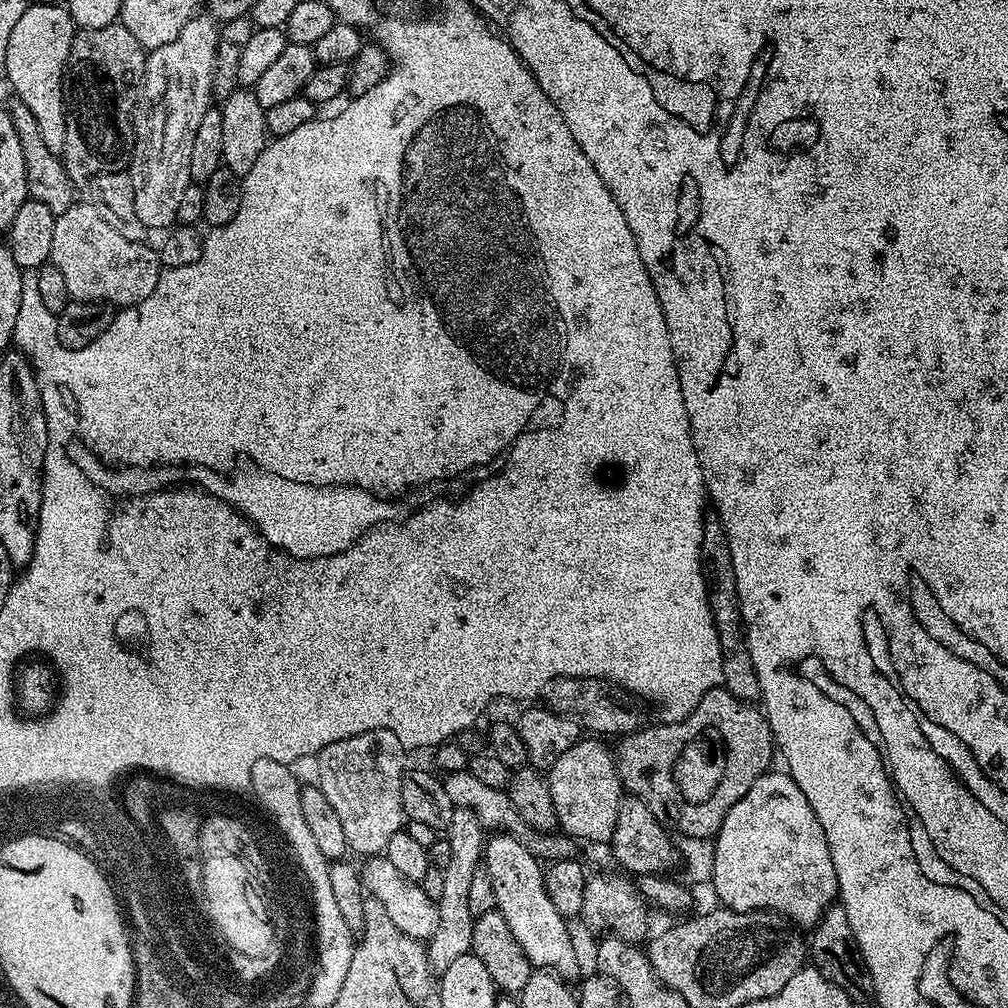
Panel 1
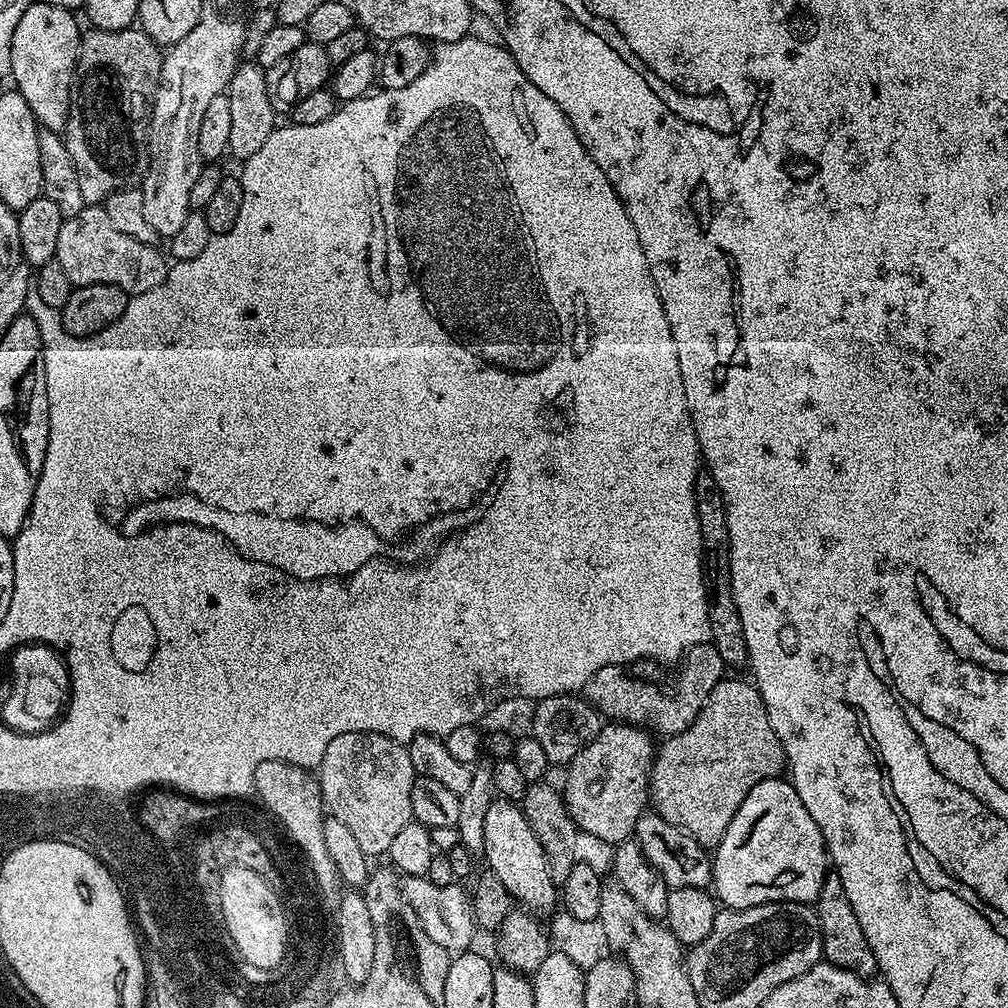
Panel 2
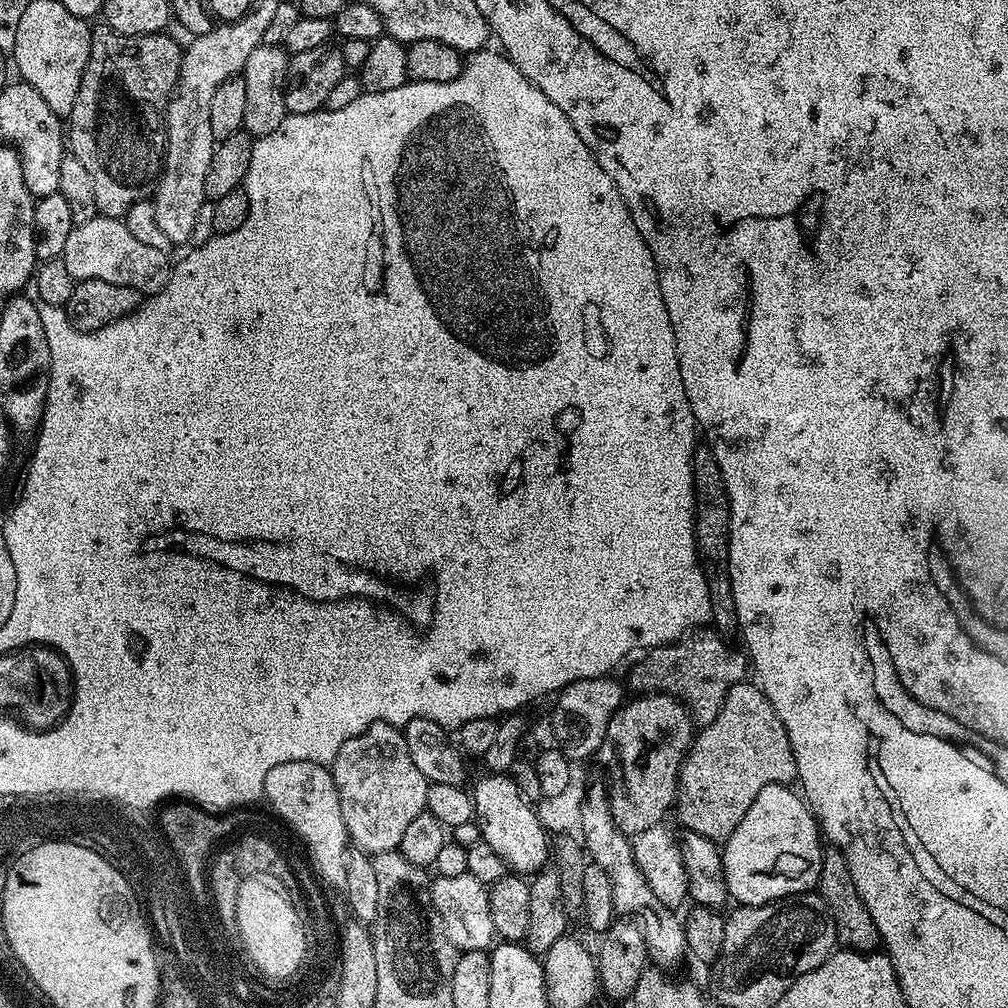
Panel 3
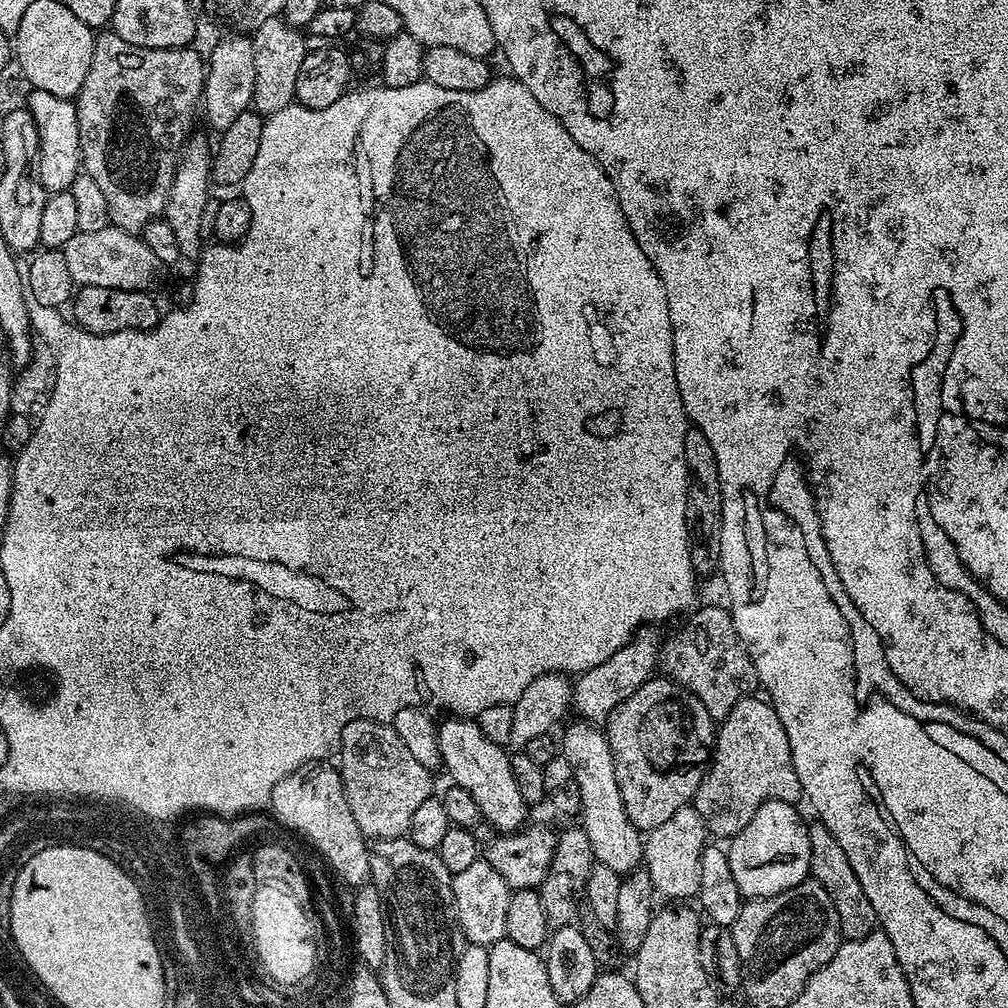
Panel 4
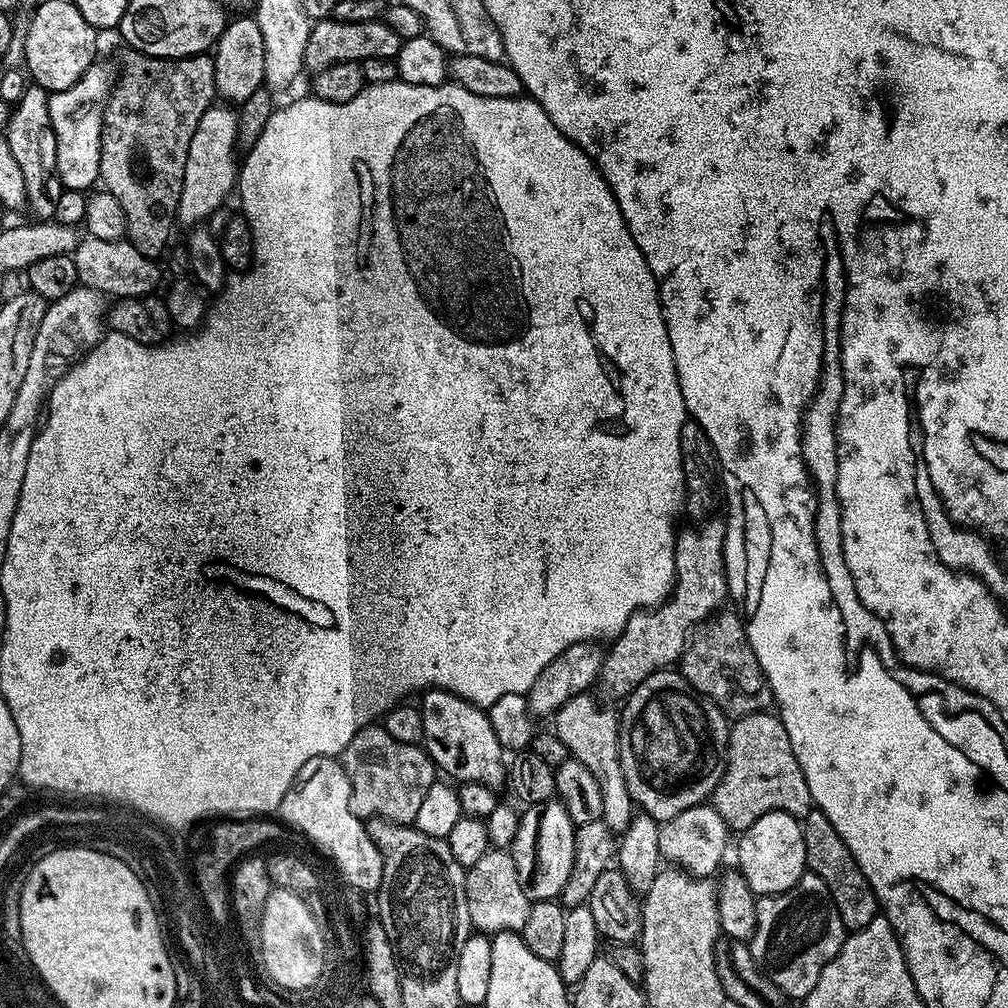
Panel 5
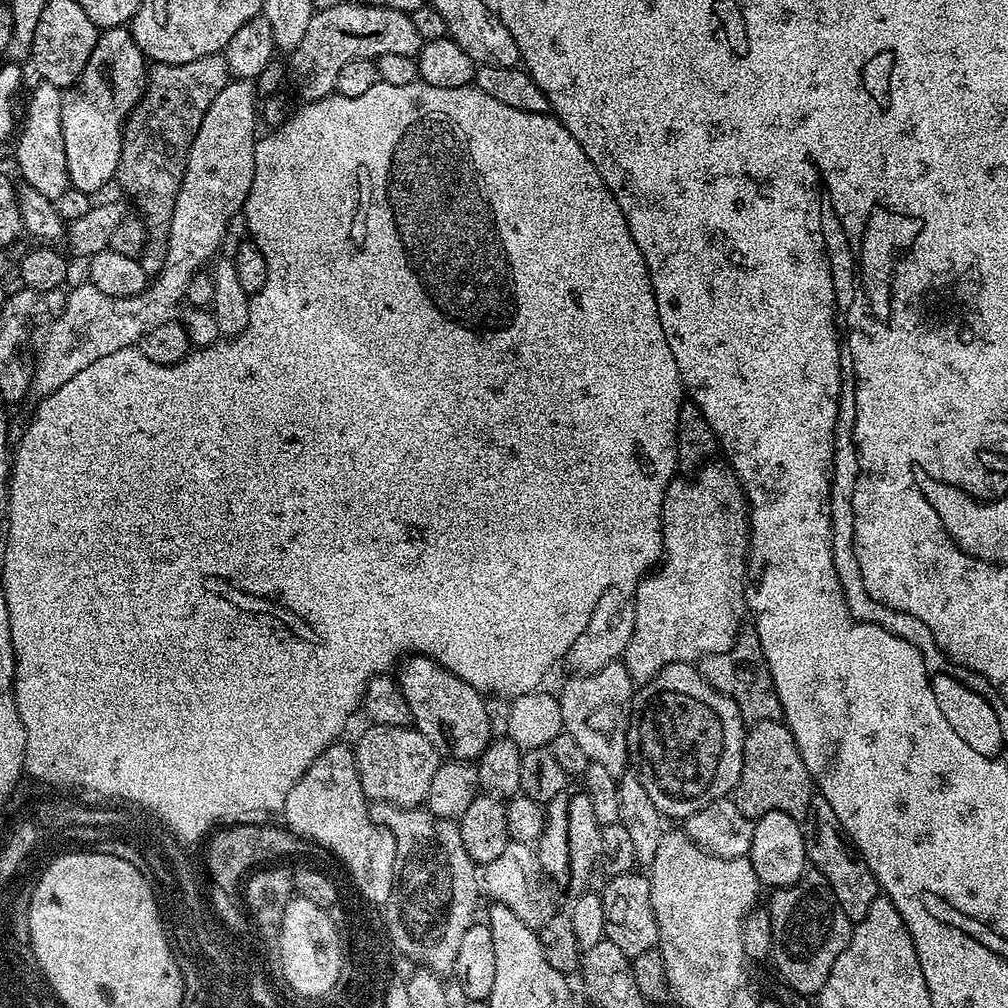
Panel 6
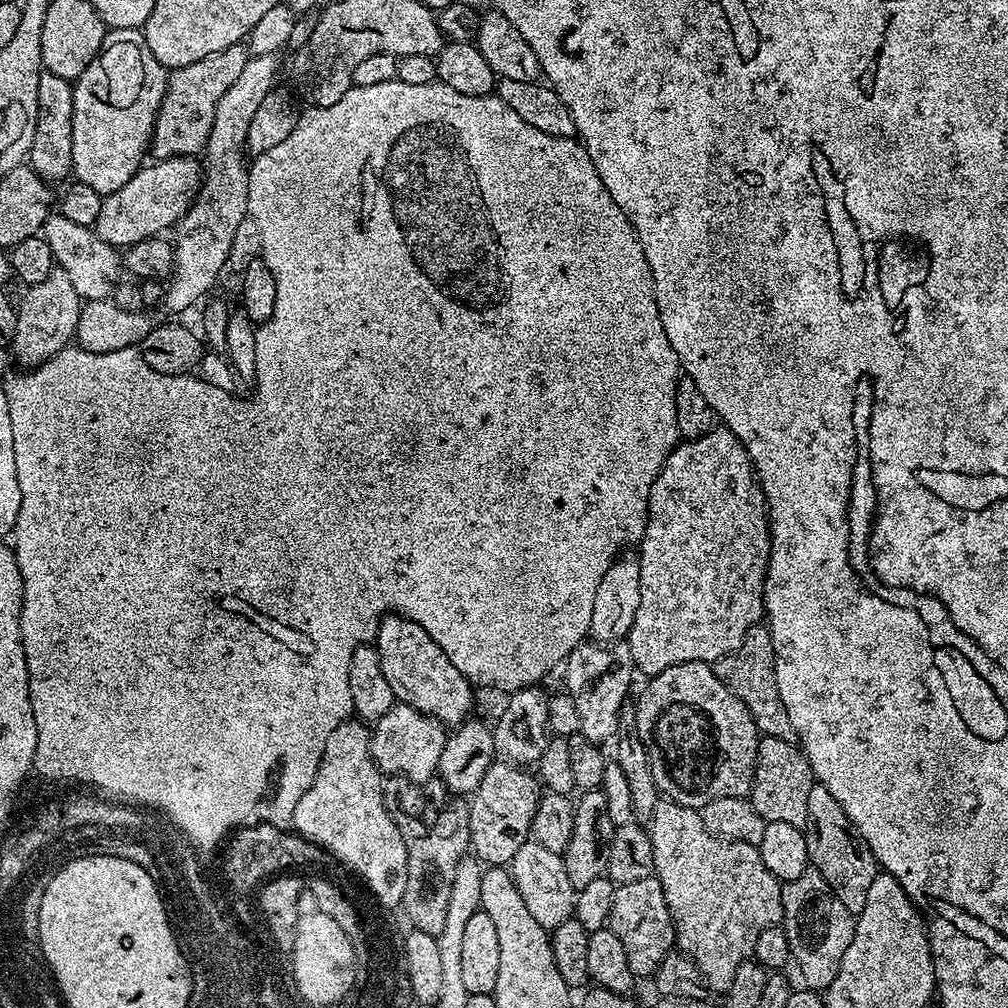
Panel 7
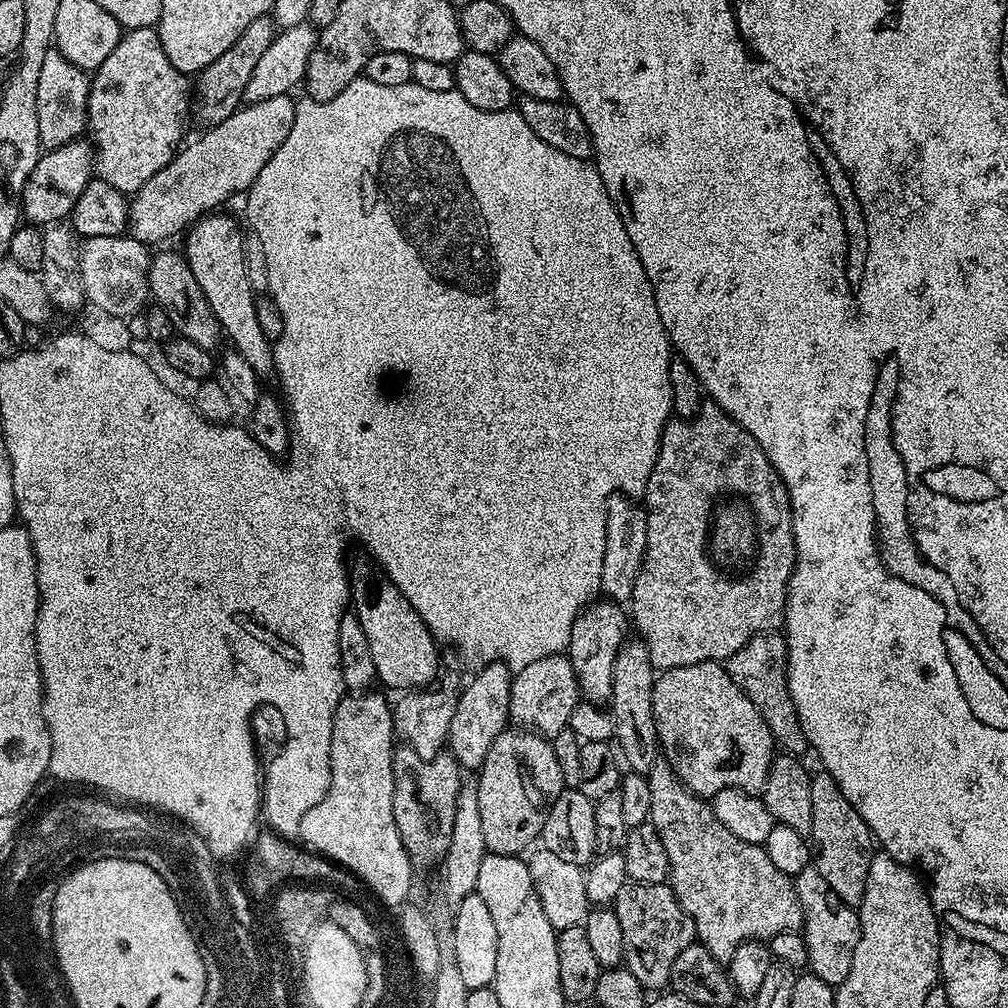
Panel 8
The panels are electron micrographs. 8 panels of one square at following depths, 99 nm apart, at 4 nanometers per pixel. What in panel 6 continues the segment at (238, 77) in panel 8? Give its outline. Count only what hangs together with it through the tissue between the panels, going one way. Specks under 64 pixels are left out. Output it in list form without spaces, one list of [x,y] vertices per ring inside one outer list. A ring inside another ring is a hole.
[[[223,55],[198,58],[185,64],[153,63],[148,68],[148,83],[144,93],[134,110],[124,122],[124,137],[122,138],[122,154],[115,179],[136,199],[139,215],[148,231],[148,241],[144,252],[138,257],[142,270],[146,270],[149,278],[160,273],[166,266],[168,253],[168,235],[170,234],[170,218],[174,218],[174,202],[178,198],[178,190],[182,186],[182,174],[186,170],[186,158],[190,146],[194,142],[194,134],[198,134],[198,126],[214,98],[228,85],[230,73]]]

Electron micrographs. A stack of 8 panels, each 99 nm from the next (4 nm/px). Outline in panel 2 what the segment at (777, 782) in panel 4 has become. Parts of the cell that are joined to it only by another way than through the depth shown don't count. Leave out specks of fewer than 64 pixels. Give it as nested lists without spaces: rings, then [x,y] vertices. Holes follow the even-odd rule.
[[[725,678],[710,690],[698,718],[686,730],[667,737],[664,745],[657,747],[648,773],[648,794],[653,809],[670,826],[682,830],[702,845],[714,850],[726,834],[726,826],[734,822],[738,806],[746,802],[746,794],[758,786],[758,782],[779,777],[785,771],[784,747],[770,726],[766,706],[755,683],[744,680]]]

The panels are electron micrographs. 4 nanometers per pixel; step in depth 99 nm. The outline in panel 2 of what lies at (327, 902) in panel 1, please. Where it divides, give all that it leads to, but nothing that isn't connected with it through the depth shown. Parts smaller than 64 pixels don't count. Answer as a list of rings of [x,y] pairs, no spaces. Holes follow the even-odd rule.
[[[271,760],[262,762],[256,767],[256,781],[259,787],[254,792],[259,803],[268,801],[276,812],[281,812],[281,816],[286,818],[286,822],[292,828],[292,833],[298,834],[300,844],[307,848],[306,856],[311,857],[318,890],[335,902],[339,901],[342,895],[342,881],[338,874],[338,866],[334,866],[330,853],[326,851],[326,842],[322,842],[322,826],[326,809],[324,799],[320,796],[319,779],[309,769],[299,768],[281,760]]]

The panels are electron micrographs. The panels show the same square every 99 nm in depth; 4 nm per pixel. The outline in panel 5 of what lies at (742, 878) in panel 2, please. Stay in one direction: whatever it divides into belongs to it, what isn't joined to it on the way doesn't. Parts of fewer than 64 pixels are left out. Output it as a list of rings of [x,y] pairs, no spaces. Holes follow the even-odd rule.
[[[785,812],[762,814],[739,837],[740,845],[736,848],[738,870],[746,878],[750,890],[757,897],[773,896],[790,890],[797,884],[806,871],[806,846],[804,829],[797,817]]]

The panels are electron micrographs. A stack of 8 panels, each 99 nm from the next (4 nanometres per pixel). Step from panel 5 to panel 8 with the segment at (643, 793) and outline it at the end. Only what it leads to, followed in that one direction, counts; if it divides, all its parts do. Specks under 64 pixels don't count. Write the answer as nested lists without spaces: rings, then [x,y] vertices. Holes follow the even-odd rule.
[[[707,660],[690,666],[663,669],[657,675],[652,691],[652,709],[659,751],[668,755],[665,757],[672,771],[694,795],[711,798],[718,794],[718,790],[727,788],[740,788],[743,792],[753,794],[763,793],[778,745],[754,702],[750,702],[734,678],[730,678],[723,663]]]

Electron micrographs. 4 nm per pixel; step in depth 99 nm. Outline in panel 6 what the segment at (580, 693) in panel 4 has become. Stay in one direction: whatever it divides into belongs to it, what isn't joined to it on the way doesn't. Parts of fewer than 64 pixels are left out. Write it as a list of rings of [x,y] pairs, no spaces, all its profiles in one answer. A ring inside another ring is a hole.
[[[716,463],[705,464],[687,478],[674,478],[664,495],[660,515],[664,554],[654,574],[645,576],[634,589],[634,634],[630,634],[630,642],[622,657],[630,678],[637,685],[653,680],[671,664],[696,662],[701,656],[730,650],[736,645],[736,637],[745,623],[744,586],[748,571],[750,505],[744,486],[735,472],[727,463]]]

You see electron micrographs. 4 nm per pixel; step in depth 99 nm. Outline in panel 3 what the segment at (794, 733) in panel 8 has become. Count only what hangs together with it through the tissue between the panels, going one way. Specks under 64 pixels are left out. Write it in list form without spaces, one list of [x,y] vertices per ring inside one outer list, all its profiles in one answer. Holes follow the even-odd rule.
[[[701,626],[676,641],[661,648],[649,648],[628,672],[626,684],[636,694],[673,696],[683,704],[697,729],[710,726],[724,703],[724,695],[735,684],[745,679],[746,656],[739,647],[731,648],[721,633],[708,626]]]

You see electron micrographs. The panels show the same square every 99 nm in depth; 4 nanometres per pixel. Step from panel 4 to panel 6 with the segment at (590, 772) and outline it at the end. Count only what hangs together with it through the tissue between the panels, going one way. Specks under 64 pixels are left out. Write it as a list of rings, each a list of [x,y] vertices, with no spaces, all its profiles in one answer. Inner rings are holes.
[[[617,662],[602,666],[602,670],[569,677],[564,689],[558,692],[564,731],[578,742],[589,762],[602,766],[615,778],[623,776],[630,764],[627,726],[634,695],[634,682],[626,666]]]

